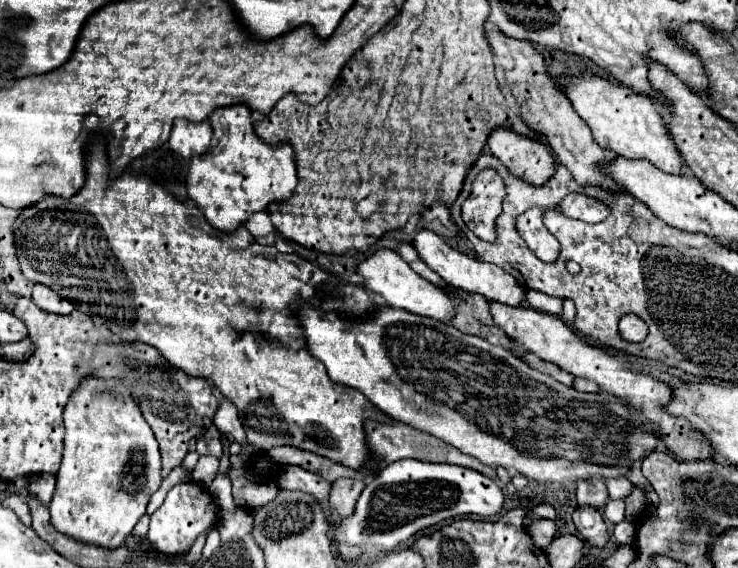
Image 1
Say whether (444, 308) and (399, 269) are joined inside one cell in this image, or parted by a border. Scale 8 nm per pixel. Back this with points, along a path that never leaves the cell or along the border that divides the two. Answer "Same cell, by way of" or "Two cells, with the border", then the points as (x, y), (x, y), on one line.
Same cell, by way of (416, 294)

